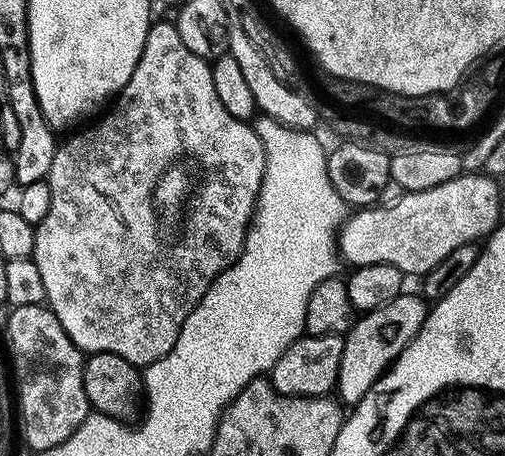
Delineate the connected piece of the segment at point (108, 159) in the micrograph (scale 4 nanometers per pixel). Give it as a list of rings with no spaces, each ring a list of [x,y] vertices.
[[[156,20],[152,24],[151,30],[147,32],[145,47],[141,51],[141,59],[137,59],[137,67],[133,67],[129,83],[125,83],[125,87],[114,98],[114,105],[115,110],[112,113],[104,112],[96,125],[75,131],[80,133],[72,132],[72,137],[56,148],[49,178],[49,215],[45,215],[45,219],[36,228],[33,259],[37,263],[37,271],[41,271],[41,283],[45,283],[46,304],[55,312],[57,319],[61,319],[68,333],[78,334],[78,329],[103,329],[102,352],[116,353],[130,359],[136,367],[146,367],[161,359],[175,346],[177,335],[193,307],[197,307],[215,279],[241,255],[259,200],[267,150],[263,148],[261,139],[248,122],[225,111],[225,103],[217,99],[217,90],[213,87],[210,64],[193,55],[193,51],[189,51],[189,47],[181,43],[181,35],[177,35],[170,20]]]

